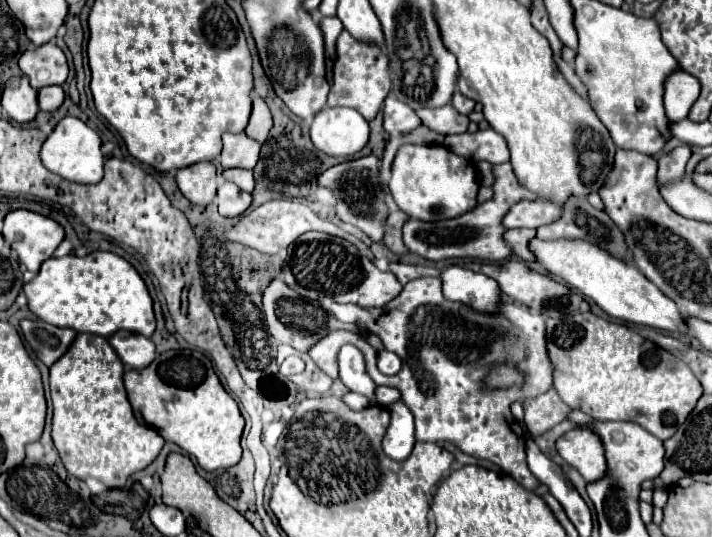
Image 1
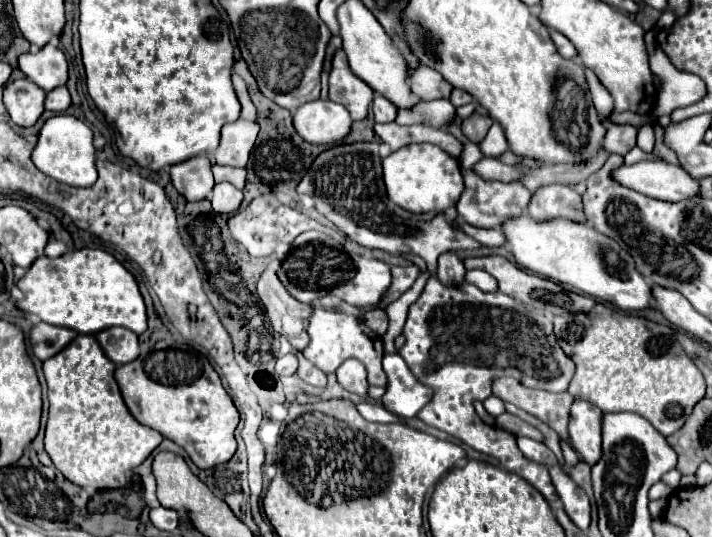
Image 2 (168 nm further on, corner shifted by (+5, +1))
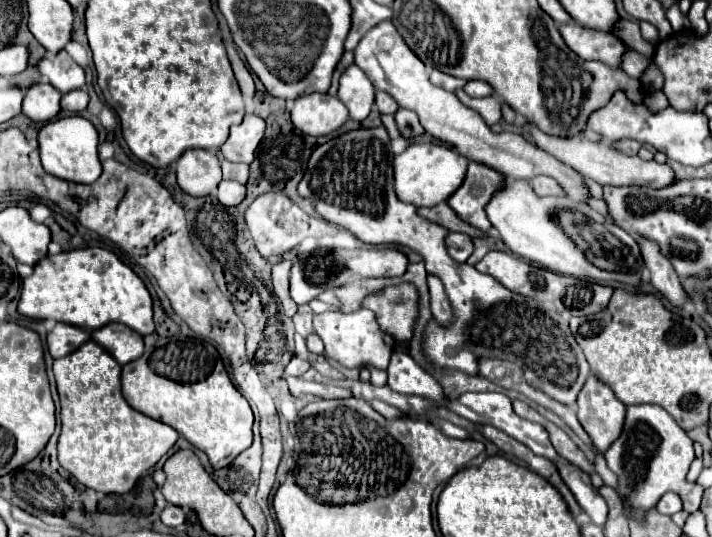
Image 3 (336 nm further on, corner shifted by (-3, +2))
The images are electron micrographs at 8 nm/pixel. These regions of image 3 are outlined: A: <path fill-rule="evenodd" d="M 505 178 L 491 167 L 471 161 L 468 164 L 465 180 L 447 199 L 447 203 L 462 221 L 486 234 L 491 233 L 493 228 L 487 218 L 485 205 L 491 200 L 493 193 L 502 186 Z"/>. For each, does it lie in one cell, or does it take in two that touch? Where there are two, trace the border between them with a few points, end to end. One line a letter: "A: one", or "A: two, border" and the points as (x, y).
A: one

